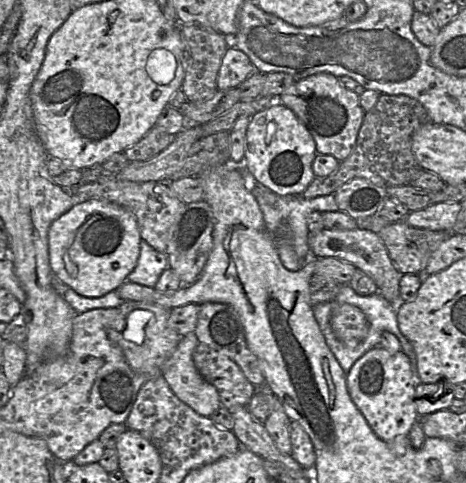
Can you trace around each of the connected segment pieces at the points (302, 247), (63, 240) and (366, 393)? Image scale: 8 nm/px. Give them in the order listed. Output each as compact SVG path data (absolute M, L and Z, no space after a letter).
M243 168L247 189L257 200L266 229L276 246L282 265L289 271L300 270L304 262L311 257L308 246L307 216L313 211L337 211L338 207L333 194L306 199L301 195L279 196L270 189L258 184L253 176Z
M88 199L54 220L48 229L49 263L53 274L81 296L97 298L115 291L134 270L140 252L134 215L104 200Z
M376 346L363 354L346 375L349 395L361 411L373 432L390 441L397 435L407 435L418 421L415 405L415 383L411 361L403 351L390 353Z

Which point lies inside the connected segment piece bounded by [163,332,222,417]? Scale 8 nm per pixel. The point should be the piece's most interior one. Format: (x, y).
(185, 381)

